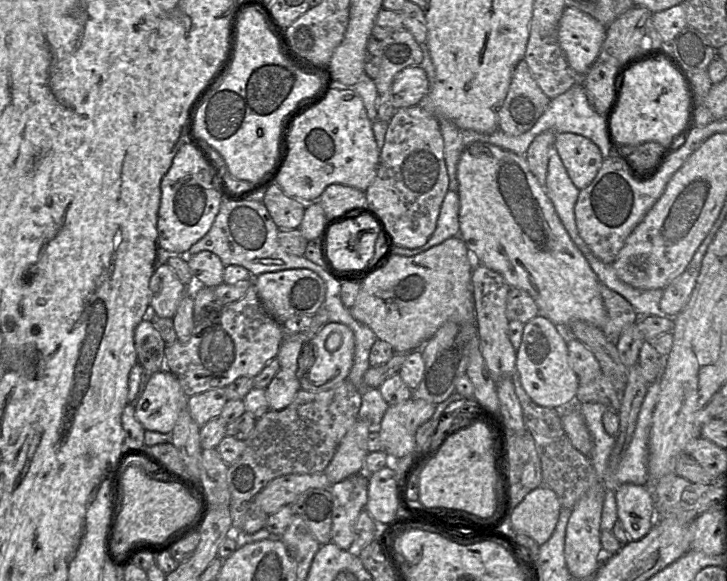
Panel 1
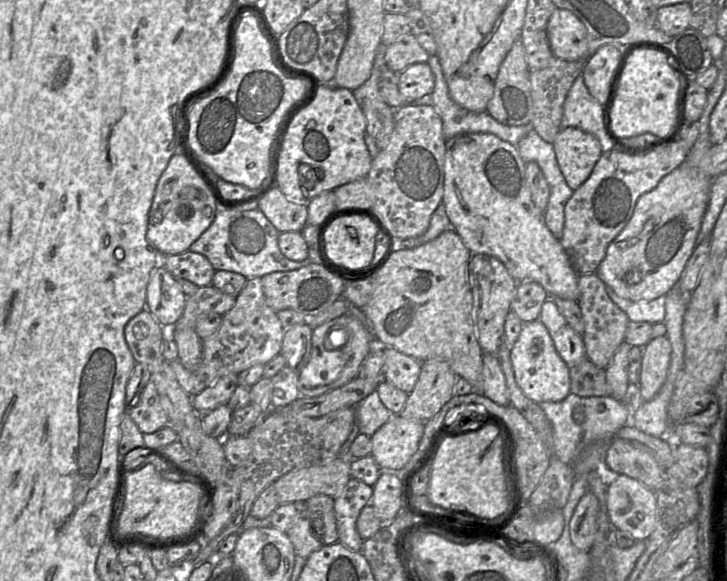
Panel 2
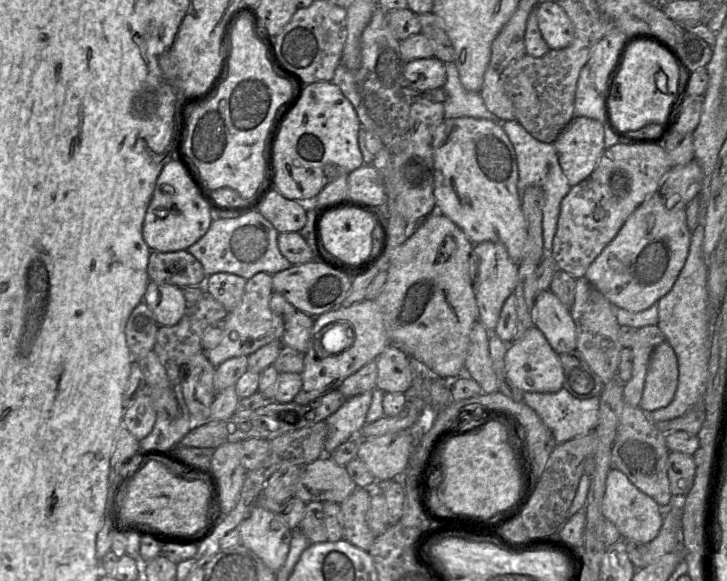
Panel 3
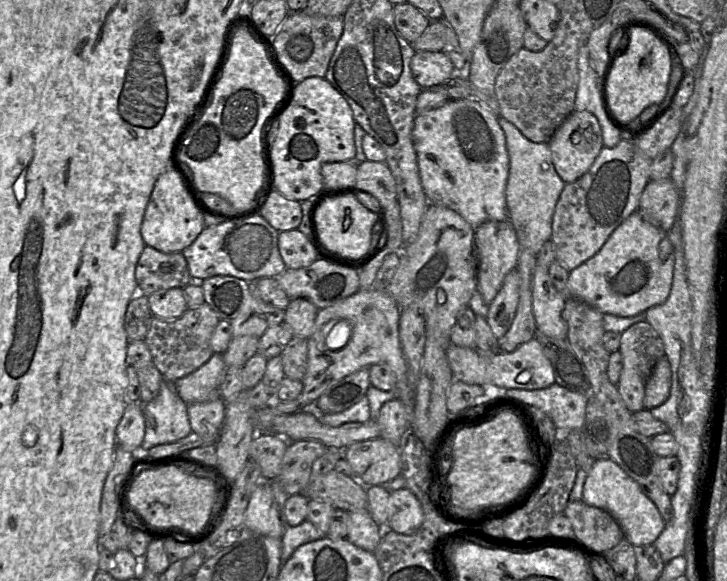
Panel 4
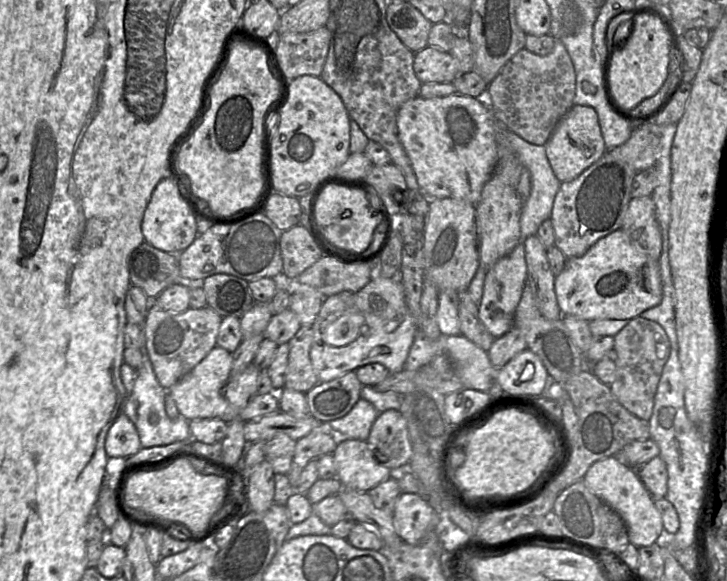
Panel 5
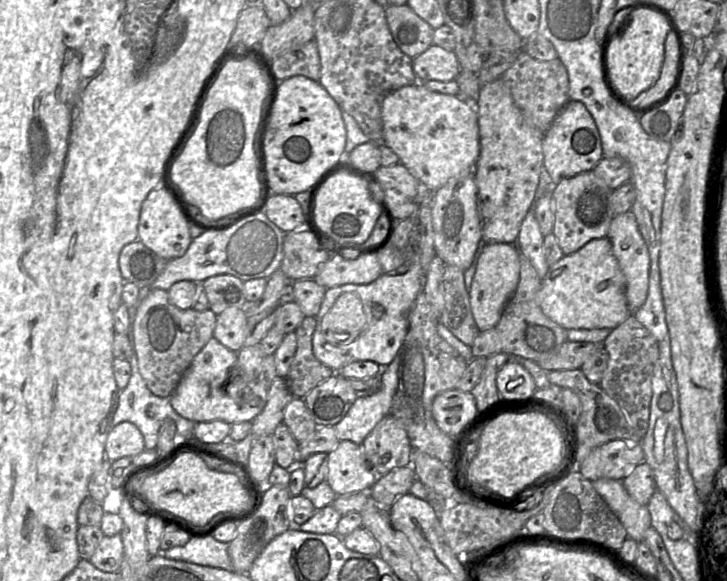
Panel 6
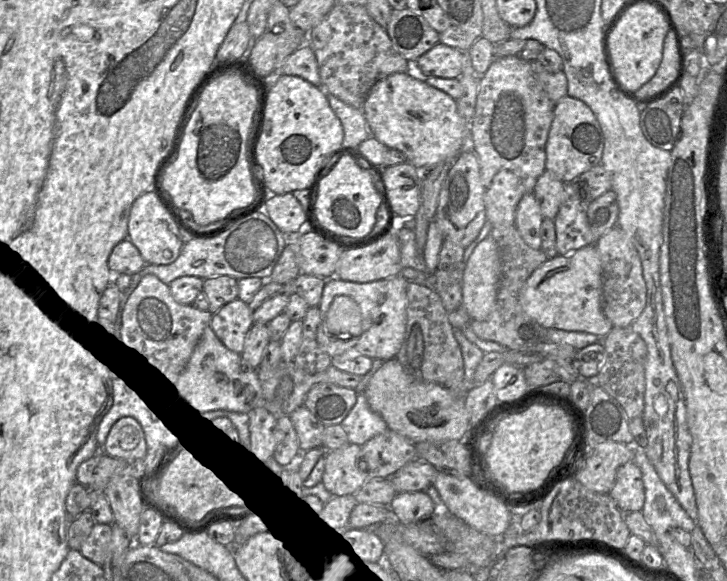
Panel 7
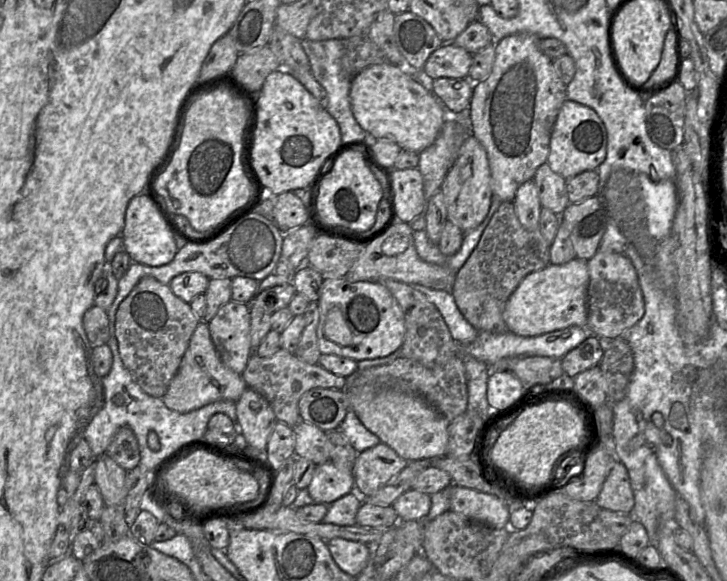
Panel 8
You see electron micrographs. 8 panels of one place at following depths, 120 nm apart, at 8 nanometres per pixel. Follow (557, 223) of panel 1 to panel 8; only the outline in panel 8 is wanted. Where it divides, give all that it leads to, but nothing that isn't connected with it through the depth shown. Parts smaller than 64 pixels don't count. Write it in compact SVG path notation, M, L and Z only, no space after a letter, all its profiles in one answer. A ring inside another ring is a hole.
M385 62L381 64L371 65L352 78L350 88L350 102L352 112L359 125L368 133L369 140L391 140L397 143L402 148L402 150L409 150L415 153L421 153L423 150L425 150L434 143L434 141L436 140L437 136L441 131L441 128L445 120L447 119L447 111L441 104L441 102L433 94L433 92L430 90L430 88L427 85L424 85L417 78L417 75L418 73L420 73L420 71L423 70L417 70L410 65L406 65L406 67L399 67L396 66L395 64Z

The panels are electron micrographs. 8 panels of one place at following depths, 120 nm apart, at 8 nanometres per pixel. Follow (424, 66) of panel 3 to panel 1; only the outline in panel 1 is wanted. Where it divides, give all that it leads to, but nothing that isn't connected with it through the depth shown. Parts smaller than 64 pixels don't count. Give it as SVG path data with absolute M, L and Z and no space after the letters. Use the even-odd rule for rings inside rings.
M409 66L394 78L391 99L396 109L419 106L428 94L430 82L421 66Z

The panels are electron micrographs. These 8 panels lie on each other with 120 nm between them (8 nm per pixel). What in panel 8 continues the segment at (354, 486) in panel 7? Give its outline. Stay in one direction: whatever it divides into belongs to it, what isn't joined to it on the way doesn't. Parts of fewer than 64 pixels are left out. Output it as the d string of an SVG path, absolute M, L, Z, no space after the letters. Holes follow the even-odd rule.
M332 461L316 465L307 491L316 504L331 504L354 491L354 477L351 467L347 465L335 465Z

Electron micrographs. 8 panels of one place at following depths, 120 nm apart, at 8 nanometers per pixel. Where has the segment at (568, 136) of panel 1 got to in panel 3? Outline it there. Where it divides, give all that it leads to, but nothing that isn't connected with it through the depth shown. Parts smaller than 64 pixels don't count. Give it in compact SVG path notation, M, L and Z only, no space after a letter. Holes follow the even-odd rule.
M575 116L553 145L569 185L575 186L594 171L605 150L603 123Z

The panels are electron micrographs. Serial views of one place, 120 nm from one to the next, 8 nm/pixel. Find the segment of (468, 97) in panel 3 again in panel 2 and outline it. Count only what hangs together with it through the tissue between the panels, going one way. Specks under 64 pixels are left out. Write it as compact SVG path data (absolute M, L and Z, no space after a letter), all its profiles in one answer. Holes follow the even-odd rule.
M436 54L430 55L427 63L430 65L435 78L434 90L430 96L429 101L436 108L438 114L442 119L443 134L446 141L449 141L450 139L465 133L490 133L504 141L511 143L514 146L517 146L518 143L531 130L533 130L531 124L520 126L505 125L497 121L493 116L488 113L488 111L475 113L464 109L450 97L448 85L439 57Z

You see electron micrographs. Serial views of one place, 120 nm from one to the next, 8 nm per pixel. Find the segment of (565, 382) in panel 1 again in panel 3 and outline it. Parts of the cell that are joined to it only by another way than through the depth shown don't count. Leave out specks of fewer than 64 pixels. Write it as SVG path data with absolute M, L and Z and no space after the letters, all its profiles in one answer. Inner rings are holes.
M536 326L528 330L518 342L508 344L505 370L510 381L523 392L555 393L563 388L564 373L559 355Z

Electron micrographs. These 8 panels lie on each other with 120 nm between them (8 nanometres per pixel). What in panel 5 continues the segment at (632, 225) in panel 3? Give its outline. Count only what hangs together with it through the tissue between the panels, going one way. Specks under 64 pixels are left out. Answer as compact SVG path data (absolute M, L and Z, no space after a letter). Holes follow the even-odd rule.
M621 228L600 238L582 256L567 258L562 272L555 277L554 289L562 315L577 316L589 322L596 319L631 320L658 305L663 292L659 260L638 251Z

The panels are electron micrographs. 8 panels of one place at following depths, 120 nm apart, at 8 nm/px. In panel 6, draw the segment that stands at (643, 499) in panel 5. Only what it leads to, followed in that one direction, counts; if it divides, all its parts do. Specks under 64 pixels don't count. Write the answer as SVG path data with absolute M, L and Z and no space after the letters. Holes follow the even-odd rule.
M600 478L592 483L623 524L628 538L638 543L643 542L646 530L651 527L651 516L647 506L636 502L628 494L621 480Z

